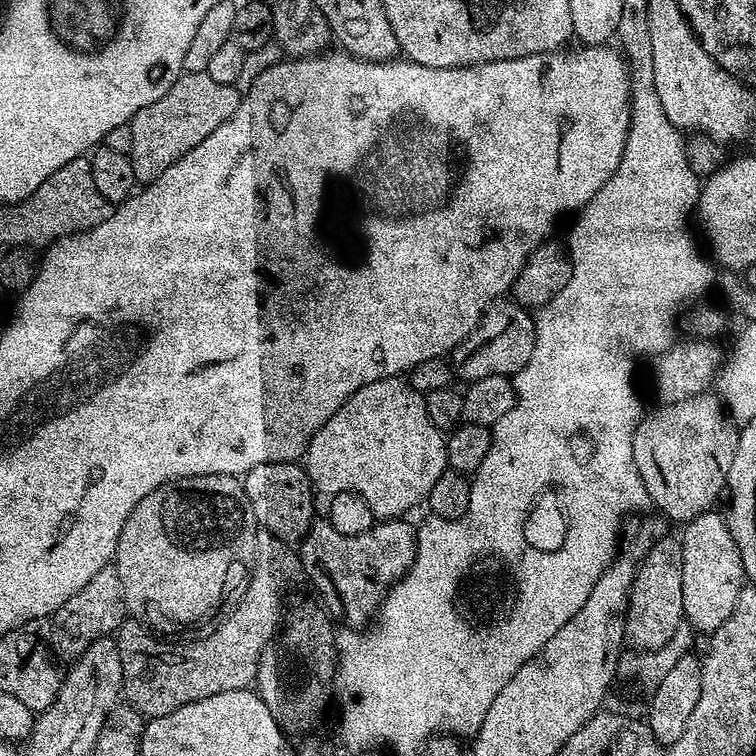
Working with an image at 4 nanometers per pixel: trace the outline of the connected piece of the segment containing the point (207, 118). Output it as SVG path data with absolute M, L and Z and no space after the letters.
M184 72L158 102L142 106L130 121L134 134L131 158L137 185L153 184L162 178L182 154L190 154L198 142L210 138L222 122L229 120L234 110L238 110L241 99L241 89L234 84L214 82L207 72Z

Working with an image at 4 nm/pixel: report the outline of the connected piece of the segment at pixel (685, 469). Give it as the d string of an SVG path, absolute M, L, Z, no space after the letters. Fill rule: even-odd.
M711 391L699 392L694 398L682 398L682 402L670 402L669 404L660 404L652 413L645 415L640 423L636 425L634 434L632 435L632 445L634 446L634 462L638 466L638 474L642 478L642 482L646 486L646 494L649 501L660 512L665 512L672 520L680 520L679 522L687 522L698 518L704 512L709 511L713 507L712 504L716 499L721 499L722 493L725 491L728 483L728 475L730 474L730 466L734 462L734 454L736 453L736 437L738 428L730 419L729 413L724 407L723 399L719 395L713 394Z

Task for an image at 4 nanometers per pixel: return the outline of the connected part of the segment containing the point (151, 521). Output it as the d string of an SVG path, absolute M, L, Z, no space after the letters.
M210 474L209 476L187 476L181 480L167 480L162 486L158 486L150 494L146 494L140 499L138 506L134 506L130 518L126 518L126 526L122 526L122 534L118 534L114 566L118 570L118 582L122 582L122 594L127 615L153 629L162 627L164 620L169 620L172 624L178 622L198 623L203 616L210 615L219 606L220 599L224 596L224 583L228 580L228 571L231 570L232 564L238 563L239 560L251 561L257 531L256 516L252 513L252 507L244 493L243 483L237 477Z

